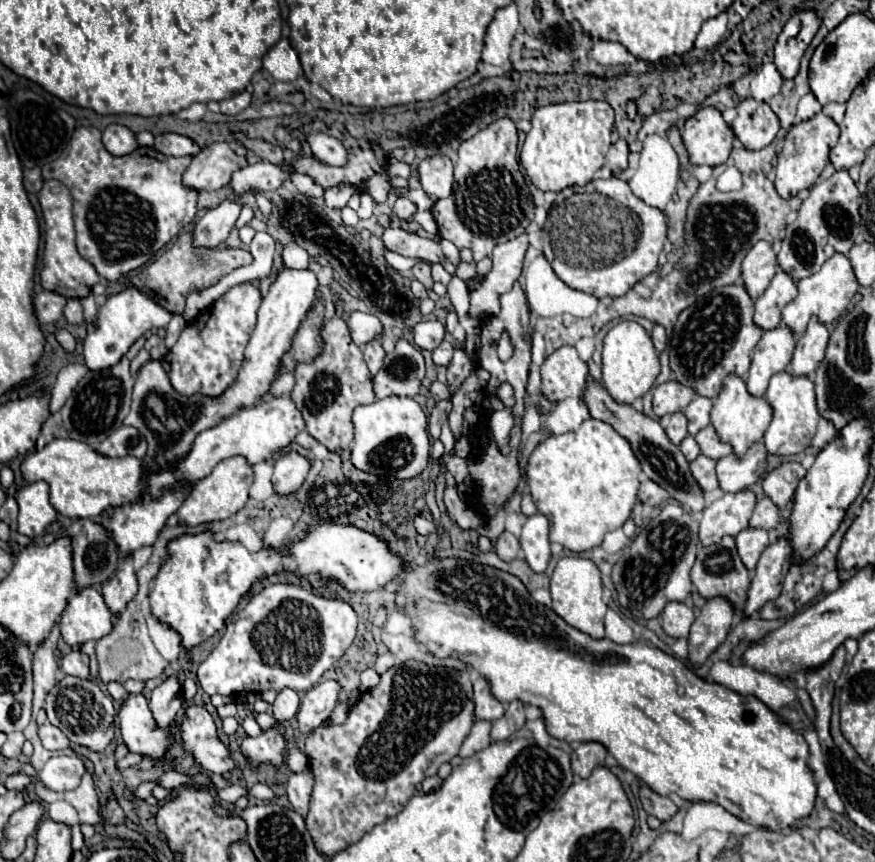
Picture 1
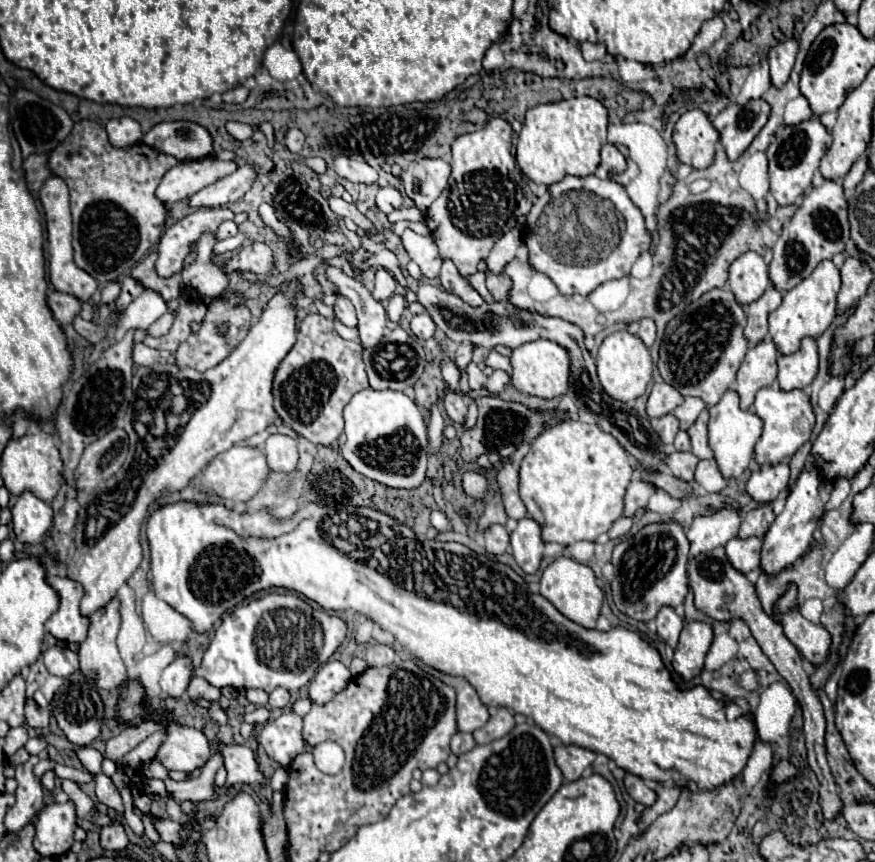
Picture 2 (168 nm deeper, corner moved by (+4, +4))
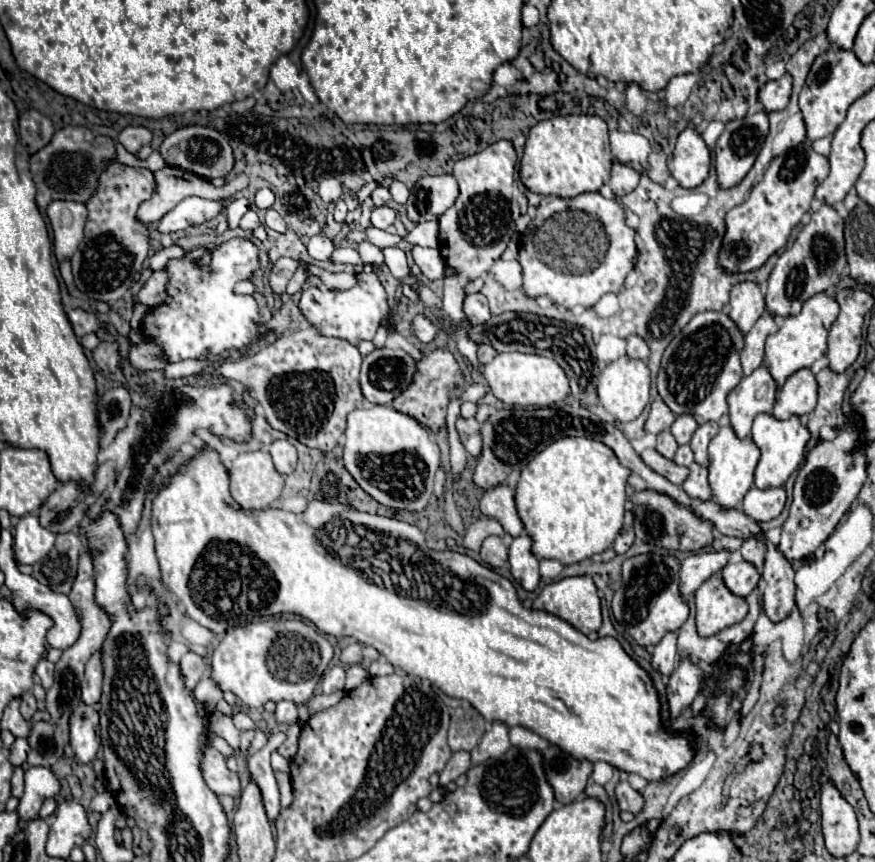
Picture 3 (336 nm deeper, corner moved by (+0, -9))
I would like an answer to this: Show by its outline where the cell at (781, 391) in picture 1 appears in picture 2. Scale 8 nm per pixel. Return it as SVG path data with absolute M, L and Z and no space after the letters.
M776 386L762 388L756 394L756 400L754 400L754 412L764 422L762 436L760 436L760 440L756 444L756 450L754 450L756 462L760 466L776 466L786 456L792 456L810 438L812 428L814 428L812 404L810 404L810 398L804 394L804 390L784 392L780 388L776 388Z

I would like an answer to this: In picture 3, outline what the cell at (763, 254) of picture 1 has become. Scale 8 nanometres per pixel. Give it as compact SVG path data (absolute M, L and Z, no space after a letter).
M742 281L730 291L730 311L728 315L740 327L742 333L748 333L750 327L766 313L764 293L758 283Z

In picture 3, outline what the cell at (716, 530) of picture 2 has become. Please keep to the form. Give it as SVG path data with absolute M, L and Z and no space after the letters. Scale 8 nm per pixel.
M700 551L692 553L688 559L682 561L680 569L680 591L682 595L694 593L710 575L722 571L722 567L728 563L730 551Z

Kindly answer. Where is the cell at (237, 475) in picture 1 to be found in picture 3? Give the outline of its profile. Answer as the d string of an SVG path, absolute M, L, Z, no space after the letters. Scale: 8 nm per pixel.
M268 451L240 453L232 461L228 475L234 501L248 511L272 505L284 485L284 477L274 469Z

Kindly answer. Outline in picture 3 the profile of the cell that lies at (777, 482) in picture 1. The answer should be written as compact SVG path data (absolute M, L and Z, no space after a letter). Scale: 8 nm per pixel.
M752 487L742 501L742 509L754 521L770 521L782 513L784 503L786 503L784 487L770 487L770 489Z

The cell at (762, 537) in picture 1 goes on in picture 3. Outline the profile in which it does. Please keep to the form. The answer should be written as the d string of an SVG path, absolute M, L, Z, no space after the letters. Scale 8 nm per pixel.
M740 561L740 563L728 563L722 569L722 577L724 577L726 587L732 593L736 593L740 597L746 597L758 585L760 573L758 573L758 569L752 563Z

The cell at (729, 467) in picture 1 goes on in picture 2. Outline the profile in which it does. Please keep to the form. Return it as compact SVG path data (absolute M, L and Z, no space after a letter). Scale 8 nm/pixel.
M700 460L694 472L694 480L708 492L720 492L728 484L724 476L718 472L718 466L714 460Z

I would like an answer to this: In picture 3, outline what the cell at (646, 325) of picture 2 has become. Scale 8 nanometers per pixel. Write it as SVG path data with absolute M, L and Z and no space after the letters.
M630 335L626 341L628 341L628 349L626 349L626 353L628 353L630 357L648 361L648 357L650 357L650 347L648 347L648 343L646 343L642 337L638 337L638 335Z

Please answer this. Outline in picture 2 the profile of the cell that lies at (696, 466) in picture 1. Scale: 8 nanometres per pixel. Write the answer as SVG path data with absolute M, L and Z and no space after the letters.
M672 452L666 456L666 466L668 470L682 480L692 480L694 478L694 466L698 464L698 458L692 452Z

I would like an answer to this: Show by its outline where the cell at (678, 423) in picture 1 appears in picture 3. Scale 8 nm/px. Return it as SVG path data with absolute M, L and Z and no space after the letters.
M662 431L662 433L658 435L658 445L656 445L656 449L658 449L666 459L672 459L674 453L676 453L676 449L678 449L674 435L672 435L670 431Z

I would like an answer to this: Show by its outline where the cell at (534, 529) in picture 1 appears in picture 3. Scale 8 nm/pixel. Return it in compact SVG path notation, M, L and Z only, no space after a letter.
M528 533L518 535L510 545L510 571L526 591L534 591L540 583L538 559L532 553L532 539Z

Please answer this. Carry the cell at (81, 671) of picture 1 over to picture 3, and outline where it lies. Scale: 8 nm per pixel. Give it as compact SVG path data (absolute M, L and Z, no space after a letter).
M40 659L40 663L36 665L36 675L40 677L44 689L50 689L54 685L54 663L50 663L48 659Z

